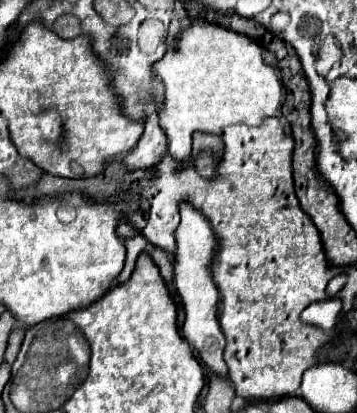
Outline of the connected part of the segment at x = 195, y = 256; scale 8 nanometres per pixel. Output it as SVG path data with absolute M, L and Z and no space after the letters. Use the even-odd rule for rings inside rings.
M183 202L181 204L181 224L177 228L177 256L173 256L175 286L177 286L179 298L185 308L185 322L181 326L181 334L195 350L199 350L203 364L211 372L215 372L219 378L227 378L227 364L223 360L225 336L217 322L219 292L207 270L215 248L217 248L217 240L215 240L215 234L207 218L203 218L203 214L197 212L191 204Z

